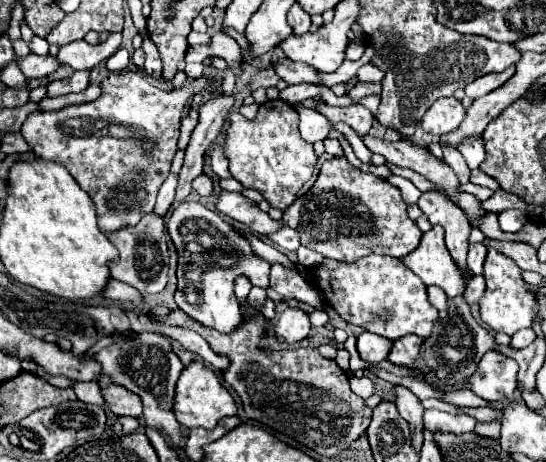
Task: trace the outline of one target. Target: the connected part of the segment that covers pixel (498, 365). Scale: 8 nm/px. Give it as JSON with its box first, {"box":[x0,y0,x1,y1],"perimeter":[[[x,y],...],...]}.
{"box":[468,351,518,401],"perimeter":[[[488,351],[468,377],[468,387],[486,401],[504,401],[514,397],[518,363],[498,351]]]}

